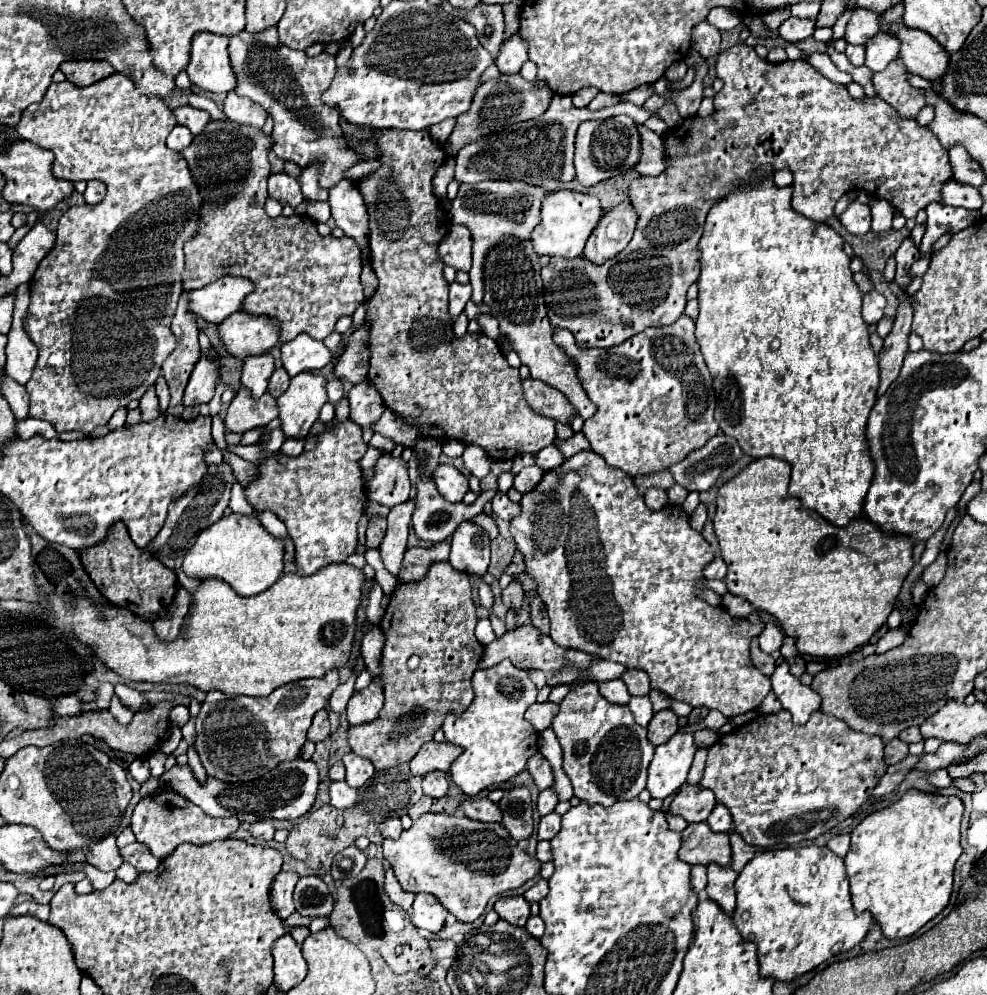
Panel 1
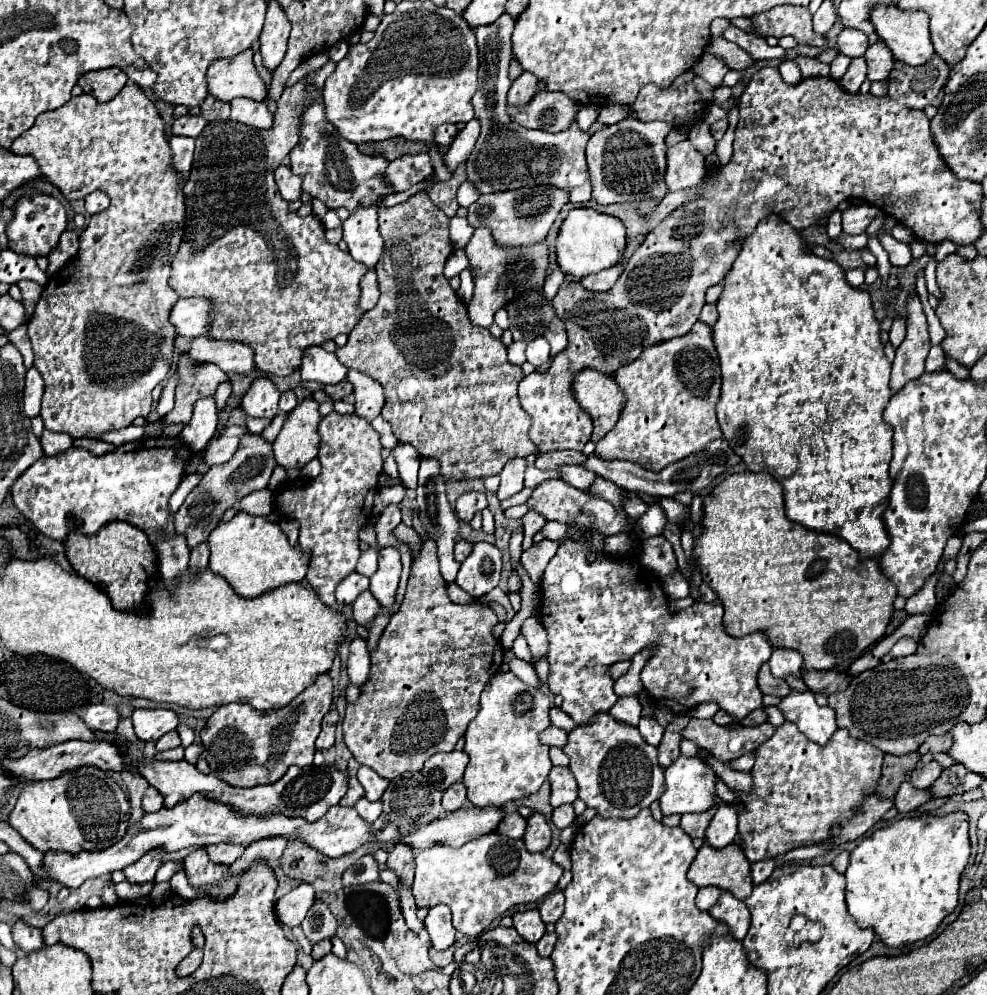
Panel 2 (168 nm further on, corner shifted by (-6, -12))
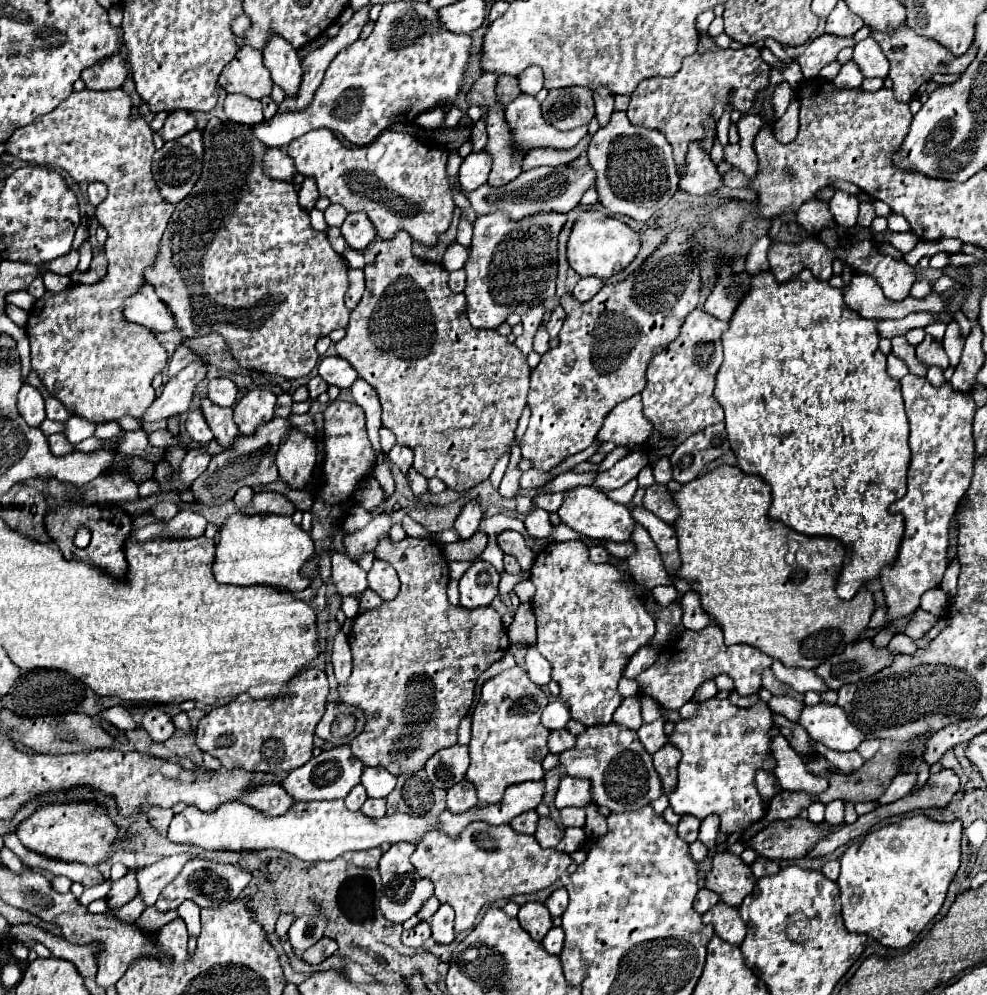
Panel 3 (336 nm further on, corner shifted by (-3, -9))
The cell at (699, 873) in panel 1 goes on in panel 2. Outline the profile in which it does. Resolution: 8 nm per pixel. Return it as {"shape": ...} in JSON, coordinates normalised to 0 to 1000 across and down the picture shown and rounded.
{"shape":[[[723,890],[709,892],[709,896],[705,901],[705,911],[709,915],[719,915],[727,907],[727,901],[729,901],[729,892],[723,892]]]}

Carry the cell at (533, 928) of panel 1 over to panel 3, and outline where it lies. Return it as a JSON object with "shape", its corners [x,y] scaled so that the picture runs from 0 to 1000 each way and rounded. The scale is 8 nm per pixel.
{"shape":[[[560,932],[550,944],[550,952],[552,952],[554,958],[566,960],[568,952],[570,952],[570,934],[568,932]]]}

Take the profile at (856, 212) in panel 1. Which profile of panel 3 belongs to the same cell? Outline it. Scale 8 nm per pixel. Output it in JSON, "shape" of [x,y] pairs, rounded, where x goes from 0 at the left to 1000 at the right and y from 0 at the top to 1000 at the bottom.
{"shape":[[[846,192],[844,200],[840,202],[842,214],[846,218],[846,222],[854,228],[864,228],[868,224],[868,212],[870,212],[870,202],[856,194],[856,192]]]}

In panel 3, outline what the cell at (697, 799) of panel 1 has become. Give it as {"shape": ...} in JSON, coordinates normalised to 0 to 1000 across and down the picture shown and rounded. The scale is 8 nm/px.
{"shape":[[[690,819],[690,825],[688,825],[688,829],[686,829],[686,837],[688,837],[688,841],[690,841],[692,845],[702,847],[702,845],[706,843],[708,829],[710,829],[710,825],[708,825],[706,821],[702,821],[702,819]]]}

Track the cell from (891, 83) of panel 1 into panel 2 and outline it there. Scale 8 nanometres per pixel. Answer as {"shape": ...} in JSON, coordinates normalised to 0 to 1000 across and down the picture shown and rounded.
{"shape":[[[948,54],[932,66],[920,66],[908,60],[900,78],[900,94],[910,105],[934,111],[956,88],[960,74],[963,66]]]}

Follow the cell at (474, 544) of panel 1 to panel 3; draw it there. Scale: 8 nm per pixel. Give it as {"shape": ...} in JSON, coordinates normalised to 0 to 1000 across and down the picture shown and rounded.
{"shape":[[[481,562],[465,582],[467,608],[473,612],[495,608],[504,598],[504,588],[506,576],[502,574],[502,570],[489,562]]]}

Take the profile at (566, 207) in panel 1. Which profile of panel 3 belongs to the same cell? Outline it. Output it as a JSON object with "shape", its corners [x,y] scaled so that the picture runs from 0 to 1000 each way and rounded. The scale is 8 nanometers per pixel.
{"shape":[[[597,210],[589,212],[579,236],[574,240],[574,262],[581,272],[585,272],[589,278],[609,278],[615,280],[627,272],[631,272],[647,254],[647,236],[635,228],[631,222],[615,218],[609,212]]]}

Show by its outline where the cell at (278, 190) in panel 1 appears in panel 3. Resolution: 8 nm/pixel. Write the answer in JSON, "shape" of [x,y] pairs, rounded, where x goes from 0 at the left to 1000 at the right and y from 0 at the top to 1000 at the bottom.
{"shape":[[[275,148],[268,154],[268,158],[266,158],[266,170],[268,170],[268,174],[275,180],[291,182],[291,184],[297,184],[299,176],[301,176],[301,170],[299,170],[295,158],[291,154],[287,154],[285,150],[281,150],[281,148]]]}

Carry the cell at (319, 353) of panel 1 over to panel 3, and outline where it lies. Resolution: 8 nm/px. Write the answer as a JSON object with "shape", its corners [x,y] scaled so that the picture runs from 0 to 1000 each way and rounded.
{"shape":[[[327,359],[323,363],[323,369],[321,369],[323,377],[333,385],[333,387],[339,387],[343,391],[352,391],[358,387],[358,383],[362,381],[362,375],[360,371],[356,369],[354,363],[350,363],[348,359]]]}

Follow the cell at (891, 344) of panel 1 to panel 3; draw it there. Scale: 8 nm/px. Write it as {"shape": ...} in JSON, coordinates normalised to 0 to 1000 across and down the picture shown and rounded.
{"shape":[[[937,337],[937,341],[929,347],[929,363],[935,369],[943,369],[943,367],[949,367],[953,371],[961,369],[961,361],[957,353],[953,351],[953,347],[949,347],[949,343],[943,337]]]}

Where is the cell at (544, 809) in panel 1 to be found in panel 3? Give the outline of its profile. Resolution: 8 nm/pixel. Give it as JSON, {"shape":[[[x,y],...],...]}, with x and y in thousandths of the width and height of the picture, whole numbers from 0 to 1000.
{"shape":[[[572,811],[566,815],[570,831],[591,831],[593,829],[593,815],[587,811]]]}

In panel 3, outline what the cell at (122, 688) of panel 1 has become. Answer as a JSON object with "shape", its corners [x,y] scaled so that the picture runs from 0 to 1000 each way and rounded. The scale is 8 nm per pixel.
{"shape":[[[157,709],[145,717],[143,731],[151,737],[151,741],[155,745],[169,745],[177,735],[175,723],[169,717],[169,713],[171,713],[171,709]]]}

